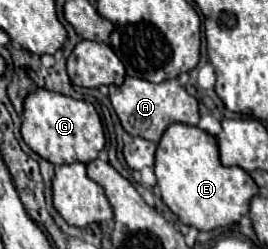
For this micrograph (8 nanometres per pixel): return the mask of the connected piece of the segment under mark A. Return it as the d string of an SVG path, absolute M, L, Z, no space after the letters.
M125 77L123 85L109 87L109 99L113 103L115 113L121 119L121 125L127 133L149 139L157 143L163 131L171 123L197 125L199 123L199 103L193 95L185 91L185 87L177 79L169 79L163 83L149 83L139 77Z

